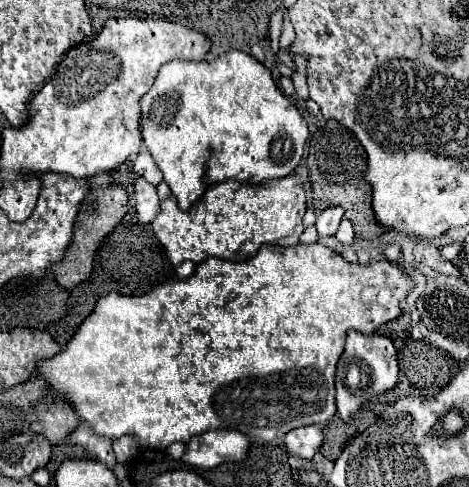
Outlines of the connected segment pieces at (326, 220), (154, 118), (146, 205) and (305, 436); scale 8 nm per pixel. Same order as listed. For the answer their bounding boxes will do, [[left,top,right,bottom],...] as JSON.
[[316,207,344,237],[140,51,308,211],[134,179,160,225],[284,425,324,459]]

